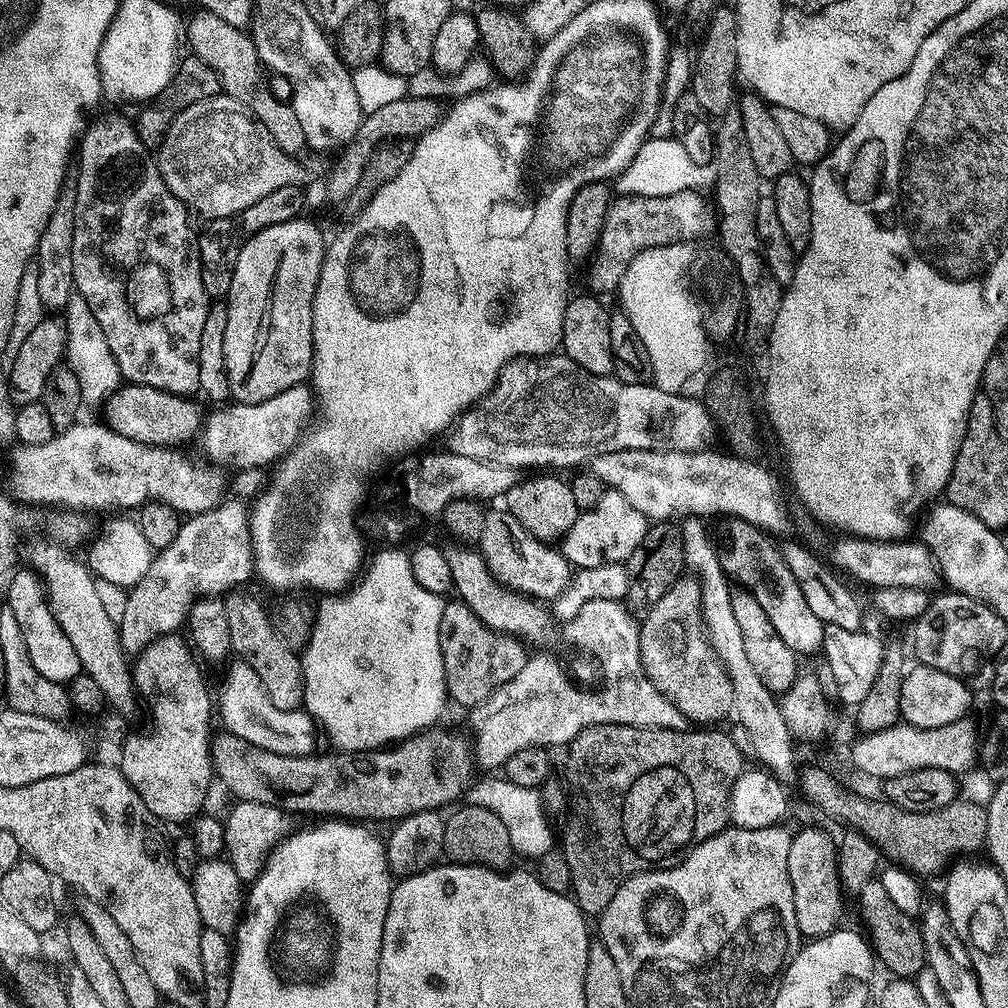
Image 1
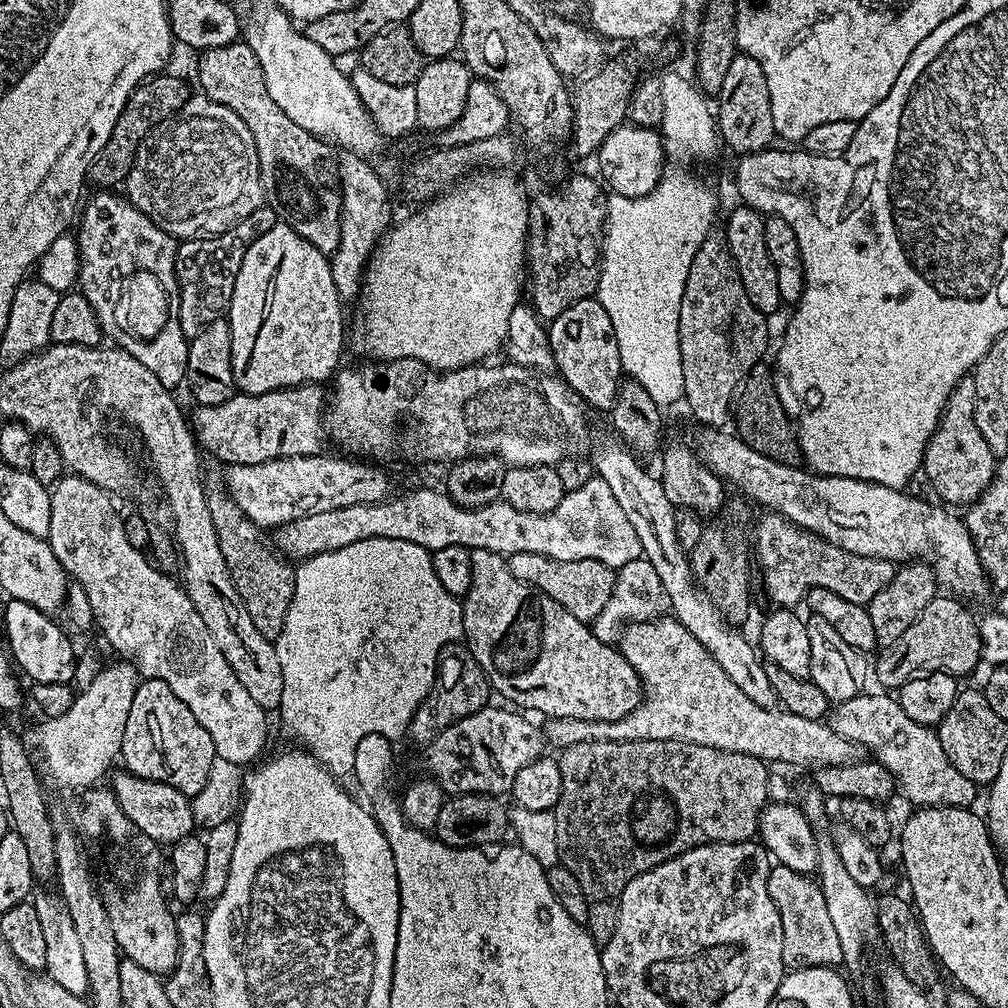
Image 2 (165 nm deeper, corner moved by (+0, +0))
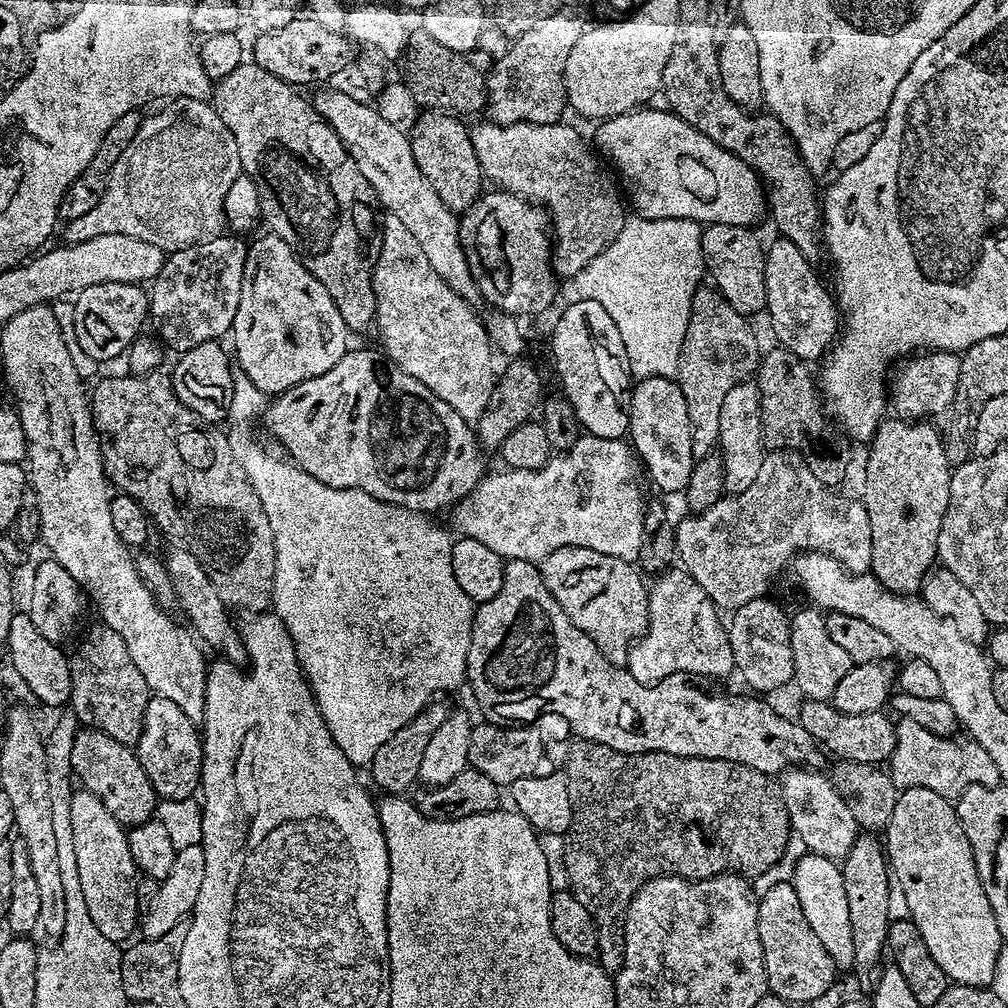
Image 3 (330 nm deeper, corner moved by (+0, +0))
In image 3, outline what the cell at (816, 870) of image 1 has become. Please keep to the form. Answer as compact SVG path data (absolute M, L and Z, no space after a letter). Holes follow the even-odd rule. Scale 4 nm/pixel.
M790 882L772 884L759 897L758 906L758 936L762 938L762 954L766 962L766 978L768 991L771 995L782 998L789 1005L811 1005L814 998L819 998L825 990L830 990L837 983L838 969L834 958L826 952L826 946L814 935L810 922L806 922L806 914L802 910L802 902L798 902L798 894Z

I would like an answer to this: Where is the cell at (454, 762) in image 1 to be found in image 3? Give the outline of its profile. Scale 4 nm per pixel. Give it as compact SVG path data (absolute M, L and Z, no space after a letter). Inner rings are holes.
M546 712L523 726L505 726L500 722L483 723L473 727L468 763L498 785L511 786L518 782L518 778L545 776L563 769L568 763L570 729L566 718L558 714Z

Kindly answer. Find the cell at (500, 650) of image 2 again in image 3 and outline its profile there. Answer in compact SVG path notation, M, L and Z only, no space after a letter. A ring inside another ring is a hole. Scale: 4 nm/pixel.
M530 560L507 561L504 565L502 590L498 590L498 594L494 594L494 598L490 598L490 602L481 604L475 609L472 617L472 633L470 634L468 675L466 680L469 685L472 683L472 692L476 695L476 704L488 715L485 717L489 721L531 722L537 720L546 712L558 714L562 718L566 718L569 729L579 739L598 742L602 746L610 746L619 752L665 752L666 754L674 754L675 756L693 756L694 758L706 758L707 760L738 762L742 766L750 766L754 770L758 770L762 774L773 778L779 777L781 774L797 766L819 765L816 763L819 762L820 756L822 757L821 749L818 747L816 740L810 738L810 734L806 734L804 727L795 719L787 720L786 717L779 716L764 701L767 699L757 698L752 694L747 694L748 696L715 696L712 692L703 692L696 685L699 683L693 682L684 674L671 676L657 684L643 684L642 682L638 682L638 678L634 678L628 673L627 667L610 663L602 654L602 650L598 650L598 646L594 646L594 642L590 642L590 638L586 638L586 634L582 630L578 630L578 626L574 626L574 622L570 622L570 618L566 618L562 606L558 606L558 602L550 594L550 590L546 590L546 582L542 578L539 567Z

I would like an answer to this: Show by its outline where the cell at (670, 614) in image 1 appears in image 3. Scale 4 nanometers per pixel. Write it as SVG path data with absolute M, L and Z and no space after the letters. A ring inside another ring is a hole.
M746 379L722 401L722 414L718 418L719 455L724 461L724 491L728 494L744 492L758 478L766 455L764 431L762 430L762 410L760 391L751 379Z

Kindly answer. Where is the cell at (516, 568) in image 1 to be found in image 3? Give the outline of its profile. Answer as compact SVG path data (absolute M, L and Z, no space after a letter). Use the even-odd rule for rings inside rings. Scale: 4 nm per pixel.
M578 546L554 550L538 564L546 590L562 606L566 618L602 650L612 664L627 665L628 652L648 631L648 590L645 577L633 561L598 554ZM641 576L641 577L640 577Z

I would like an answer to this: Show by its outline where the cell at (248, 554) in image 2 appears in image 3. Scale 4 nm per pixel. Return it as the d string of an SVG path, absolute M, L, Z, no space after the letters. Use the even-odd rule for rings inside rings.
M157 370L143 374L127 374L128 376L112 376L104 380L96 389L91 389L90 403L92 405L92 421L96 424L96 431L102 441L104 453L104 474L108 477L111 487L119 490L125 496L132 496L138 503L147 510L148 515L155 527L160 528L168 536L181 540L183 547L198 558L198 562L206 570L210 582L218 590L218 598L229 609L237 608L244 614L264 614L272 608L272 591L274 590L274 530L270 530L270 518L266 518L266 510L262 506L262 498L254 490L250 478L246 474L241 457L236 456L228 436L223 432L223 427L215 423L203 420L194 410L190 410L178 398L178 394L172 388L172 377L167 371Z

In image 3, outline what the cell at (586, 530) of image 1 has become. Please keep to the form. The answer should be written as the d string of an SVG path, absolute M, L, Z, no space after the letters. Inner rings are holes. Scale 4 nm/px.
M581 435L572 449L553 455L548 463L536 471L508 468L504 472L494 473L493 476L492 473L485 475L471 494L452 505L451 531L457 537L478 538L478 542L490 546L490 550L503 556L505 561L539 562L554 554L554 550L566 546L598 550L598 554L610 554L614 558L635 561L644 533L646 507L646 496L640 493L635 467L637 468L633 449L623 439Z

